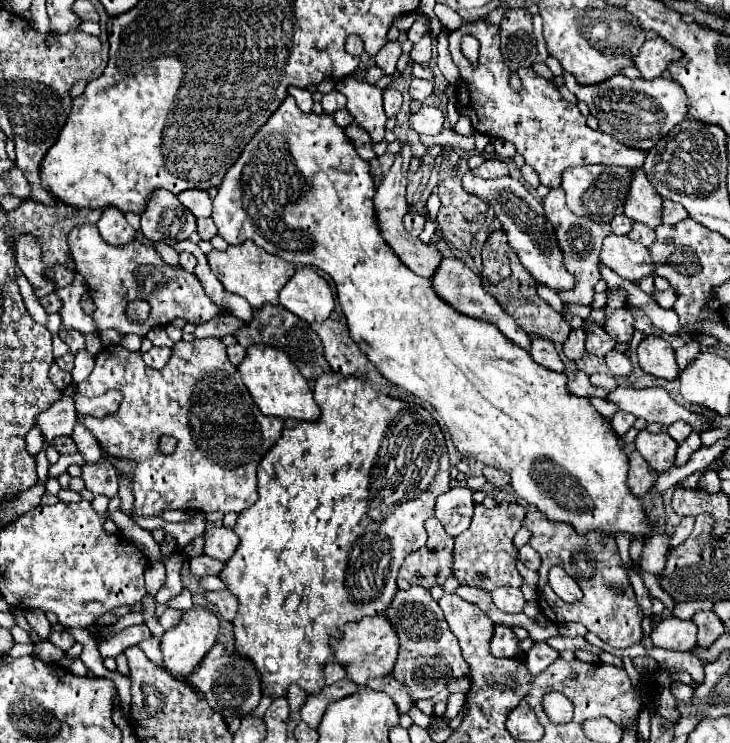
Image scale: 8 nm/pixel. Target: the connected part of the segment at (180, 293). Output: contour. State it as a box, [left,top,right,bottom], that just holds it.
[68,224,230,336]

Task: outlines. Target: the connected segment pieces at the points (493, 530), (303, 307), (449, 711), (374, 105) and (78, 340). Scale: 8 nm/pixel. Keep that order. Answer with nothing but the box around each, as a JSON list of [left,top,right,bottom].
[[452,502,526,592],[280,268,334,324],[444,694,466,720],[336,76,386,144],[58,328,84,352]]

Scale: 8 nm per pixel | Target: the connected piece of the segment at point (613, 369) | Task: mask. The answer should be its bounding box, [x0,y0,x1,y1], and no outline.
[604,350,632,376]

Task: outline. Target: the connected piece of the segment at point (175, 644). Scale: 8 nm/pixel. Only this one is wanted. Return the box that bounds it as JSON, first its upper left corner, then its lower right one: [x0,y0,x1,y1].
[160,606,218,678]

